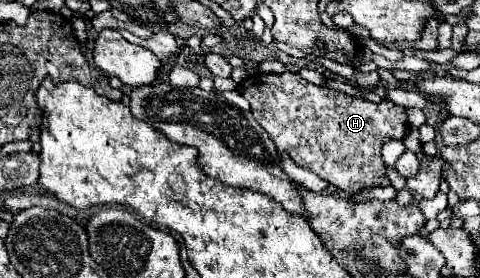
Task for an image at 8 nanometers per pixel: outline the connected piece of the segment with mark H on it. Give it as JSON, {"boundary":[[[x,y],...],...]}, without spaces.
{"boundary":[[[290,71],[282,75],[254,73],[244,79],[236,91],[250,103],[256,121],[272,137],[278,151],[286,151],[298,167],[314,171],[348,193],[390,185],[380,147],[388,137],[404,137],[408,129],[404,107],[388,99],[370,103],[336,89],[316,87]]]}

